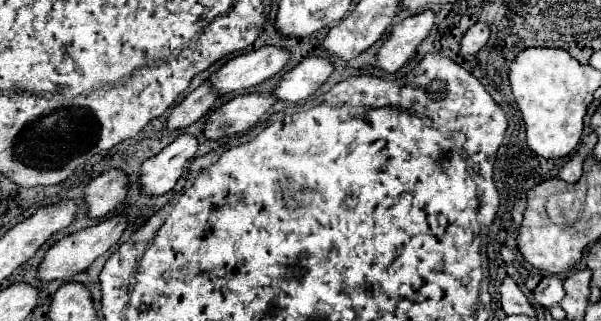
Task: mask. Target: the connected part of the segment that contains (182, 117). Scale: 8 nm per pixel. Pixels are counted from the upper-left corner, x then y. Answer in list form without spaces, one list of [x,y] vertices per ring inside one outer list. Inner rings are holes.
[[[204,82],[202,86],[198,86],[194,92],[190,92],[180,104],[176,104],[172,110],[170,110],[170,116],[166,120],[166,126],[164,126],[164,132],[166,134],[172,134],[174,130],[180,130],[180,128],[186,128],[190,124],[194,124],[196,120],[200,120],[204,114],[208,114],[208,110],[214,106],[214,102],[218,100],[220,96],[214,96],[210,92],[210,84]]]

